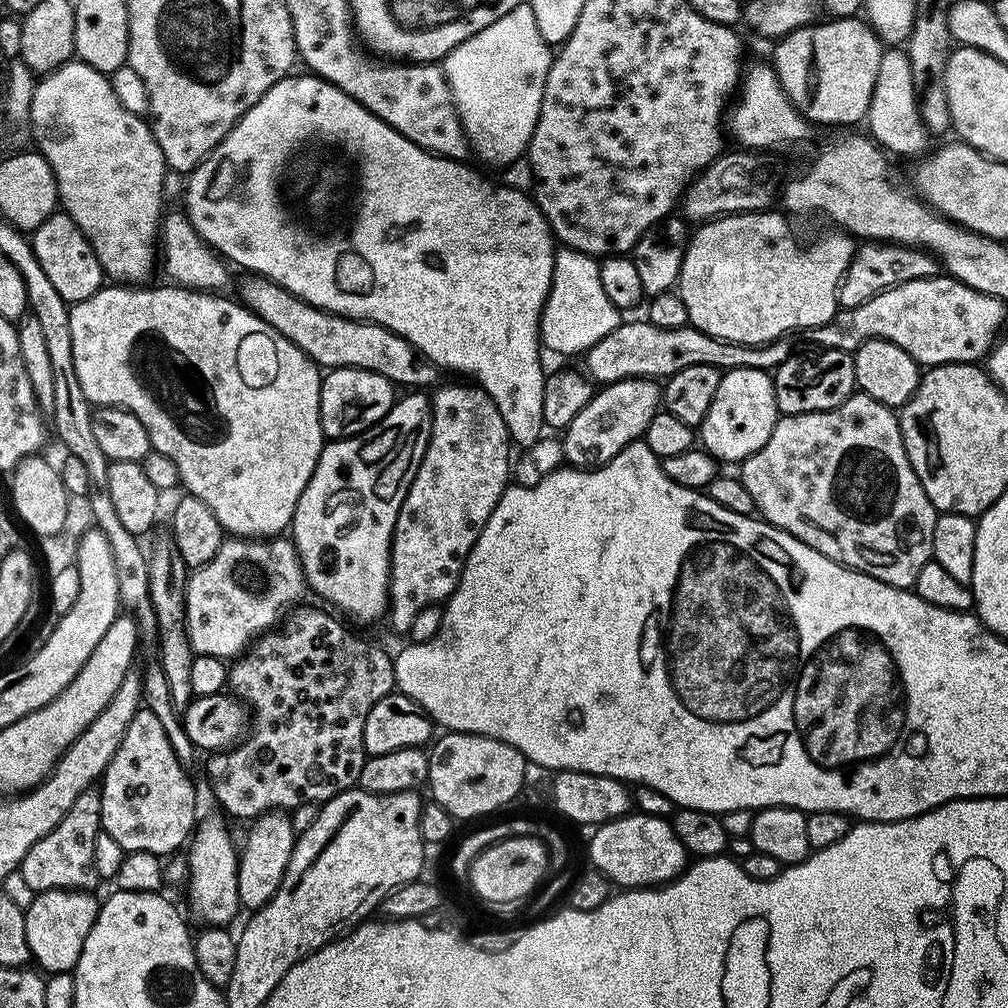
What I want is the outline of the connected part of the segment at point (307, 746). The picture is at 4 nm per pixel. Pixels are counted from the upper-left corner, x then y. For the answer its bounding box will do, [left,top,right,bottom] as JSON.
[207,606,396,822]

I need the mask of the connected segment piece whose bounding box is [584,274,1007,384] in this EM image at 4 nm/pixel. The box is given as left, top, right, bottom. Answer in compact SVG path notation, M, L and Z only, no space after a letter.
M937 274L930 278L914 279L888 288L878 295L870 297L864 303L850 308L840 308L828 323L820 327L806 327L788 331L768 344L748 345L730 343L728 340L714 339L692 325L682 327L658 327L645 319L634 322L621 322L610 334L589 349L584 356L587 375L598 384L628 380L630 377L646 376L648 379L667 378L684 370L687 366L710 365L721 370L729 368L752 368L773 371L777 365L813 347L838 349L843 352L855 352L865 342L879 339L894 342L914 358L916 364L929 368L944 364L977 363L987 357L999 337L999 330L1006 318L1005 301L992 295L982 294L966 286L947 274Z

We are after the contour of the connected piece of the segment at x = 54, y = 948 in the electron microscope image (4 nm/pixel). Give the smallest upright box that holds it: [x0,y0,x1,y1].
[23,888,101,974]

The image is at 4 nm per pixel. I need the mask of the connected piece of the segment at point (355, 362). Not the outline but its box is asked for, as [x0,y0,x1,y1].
[239,274,439,390]

